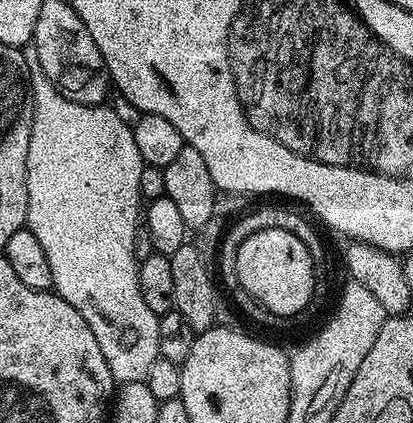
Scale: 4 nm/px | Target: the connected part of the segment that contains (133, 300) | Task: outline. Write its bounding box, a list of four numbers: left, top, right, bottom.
[23,44,160,383]

